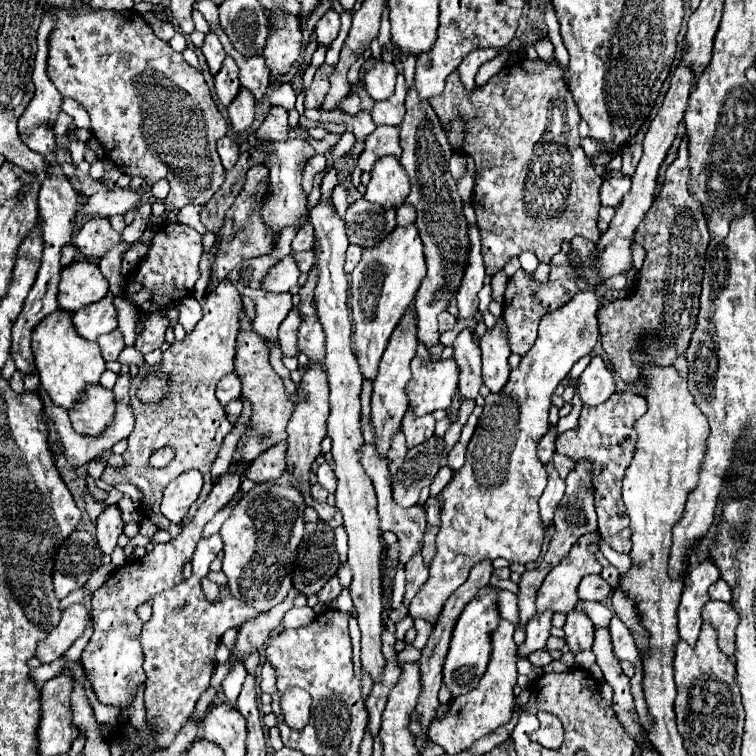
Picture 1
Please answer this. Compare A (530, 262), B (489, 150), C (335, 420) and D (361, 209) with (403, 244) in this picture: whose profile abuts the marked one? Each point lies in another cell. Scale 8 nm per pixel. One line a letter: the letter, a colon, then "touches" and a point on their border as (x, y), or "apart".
A: apart
B: apart
C: touches (353, 346)
D: touches (382, 239)

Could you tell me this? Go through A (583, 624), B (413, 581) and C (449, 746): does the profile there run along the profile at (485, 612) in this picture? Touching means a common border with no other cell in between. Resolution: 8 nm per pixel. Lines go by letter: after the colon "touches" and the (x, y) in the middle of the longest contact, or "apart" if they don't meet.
A: apart
B: apart
C: touches (486, 665)

